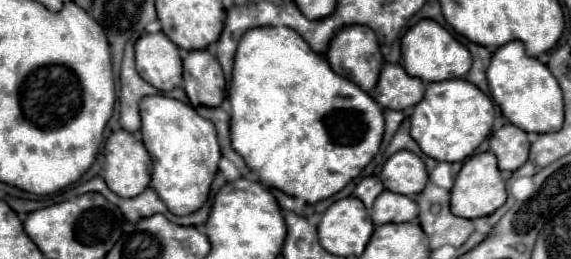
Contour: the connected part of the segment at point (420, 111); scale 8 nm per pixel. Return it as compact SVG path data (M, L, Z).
M458 78L448 82L430 82L424 98L414 106L410 124L410 136L426 156L442 162L462 162L472 156L472 152L492 132L494 106L492 100L468 80Z

